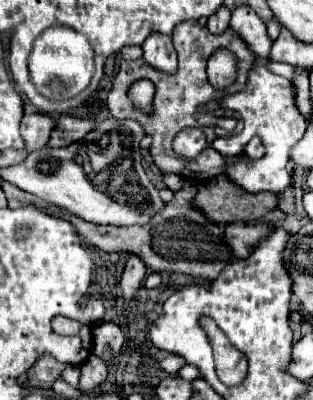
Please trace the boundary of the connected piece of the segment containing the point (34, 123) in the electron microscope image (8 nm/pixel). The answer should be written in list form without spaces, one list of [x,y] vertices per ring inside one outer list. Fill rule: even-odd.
[[[35,112],[25,114],[21,122],[21,136],[25,140],[27,150],[39,150],[49,142],[49,134],[55,126],[55,120],[49,114]]]

